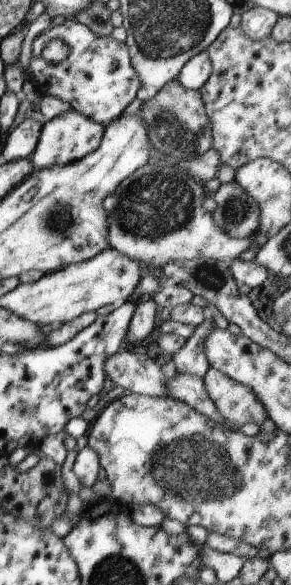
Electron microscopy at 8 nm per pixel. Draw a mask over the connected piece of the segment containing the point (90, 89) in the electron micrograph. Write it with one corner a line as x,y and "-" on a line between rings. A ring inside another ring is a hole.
64,20
59,26
53,26
49,30
44,30
34,38
33,44
31,44
31,59
27,69
27,76
29,76
28,80
35,86
39,96
47,94
67,102
71,110
94,121
96,124
102,125
104,128
114,119
121,116
125,108
136,98
136,92
141,87
136,71
131,67
126,45
115,41
110,35
107,37
96,36
85,26
74,20
-
55,38
59,38
67,44
69,53
62,62
49,65
40,58
40,52
50,39

